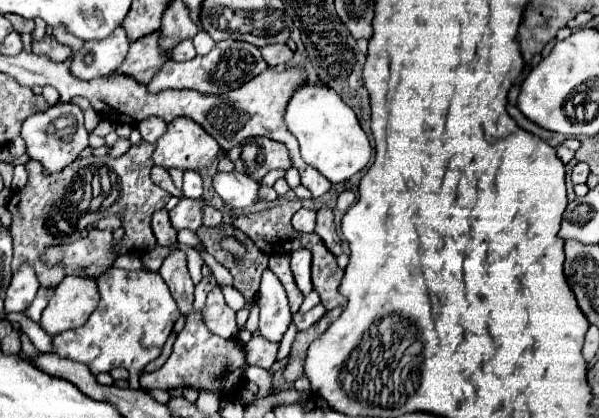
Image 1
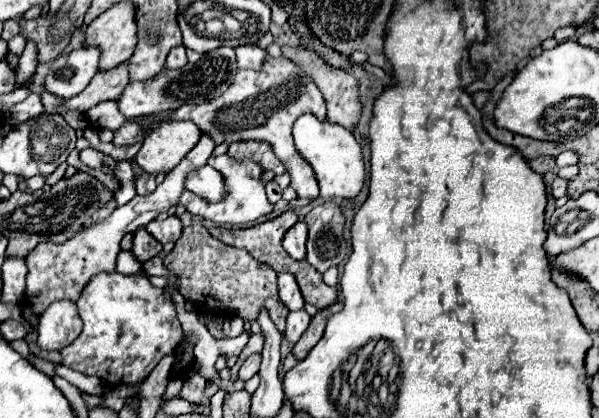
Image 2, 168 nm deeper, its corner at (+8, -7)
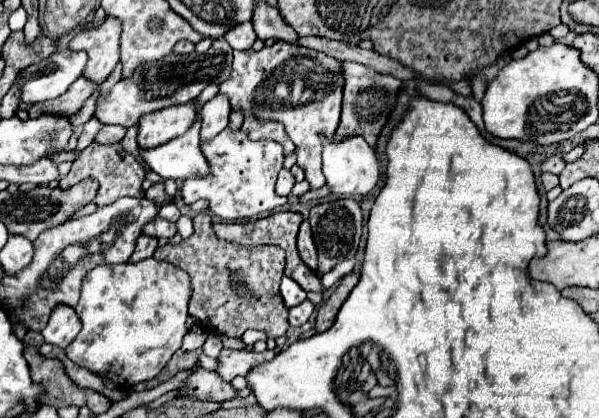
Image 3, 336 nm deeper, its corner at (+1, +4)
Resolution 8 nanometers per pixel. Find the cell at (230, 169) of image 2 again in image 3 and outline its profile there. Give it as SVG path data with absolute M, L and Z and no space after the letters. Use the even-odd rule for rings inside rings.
M224 129L212 141L201 142L200 147L210 165L210 175L204 179L184 181L182 197L186 205L198 199L206 199L208 209L214 215L226 221L248 221L288 201L288 197L278 197L274 193L276 175L284 163L282 145L274 141L252 141L240 131Z

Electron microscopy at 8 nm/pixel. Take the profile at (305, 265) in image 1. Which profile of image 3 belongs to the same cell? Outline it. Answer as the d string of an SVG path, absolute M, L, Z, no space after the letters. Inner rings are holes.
M286 275L282 277L280 293L282 293L284 303L288 307L294 307L294 305L298 305L298 303L302 303L306 299L306 291L296 281L292 281L292 277L286 277Z

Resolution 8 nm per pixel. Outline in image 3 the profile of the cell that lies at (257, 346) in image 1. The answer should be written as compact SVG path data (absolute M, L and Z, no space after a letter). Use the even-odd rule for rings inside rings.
M224 349L218 357L220 361L219 376L224 381L232 381L236 376L245 376L256 365L272 360L274 350L266 349L262 352Z

